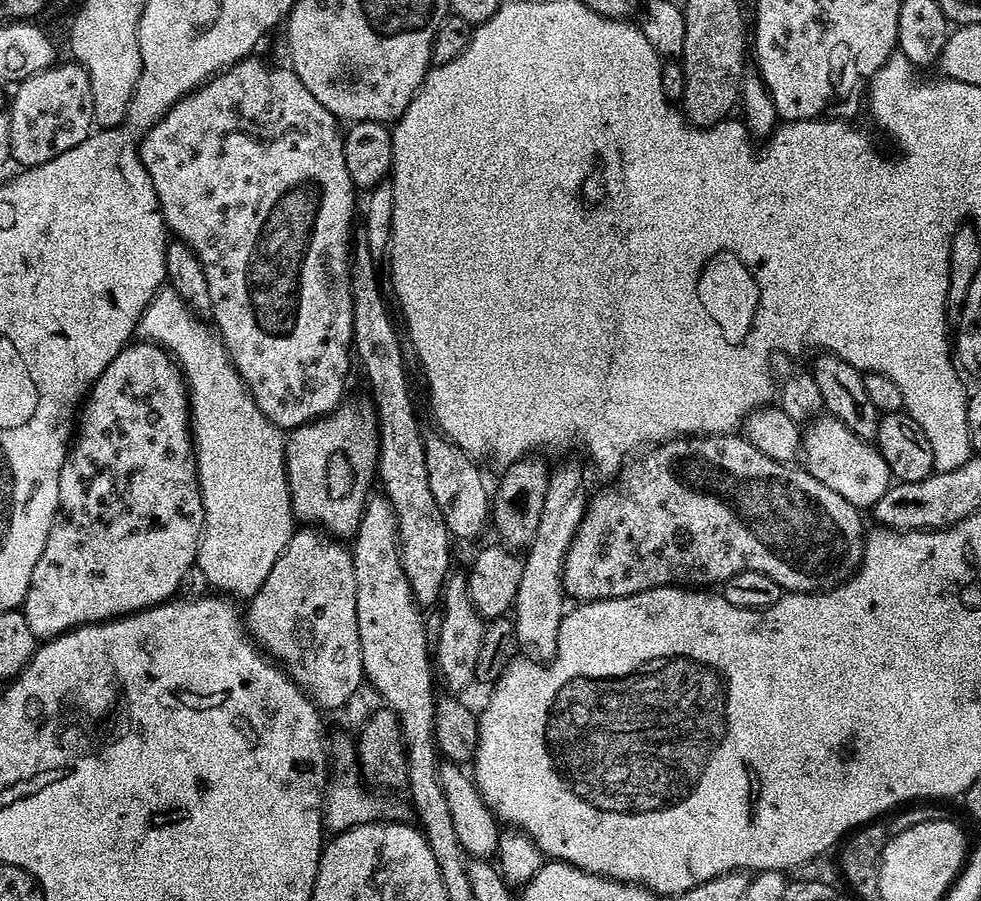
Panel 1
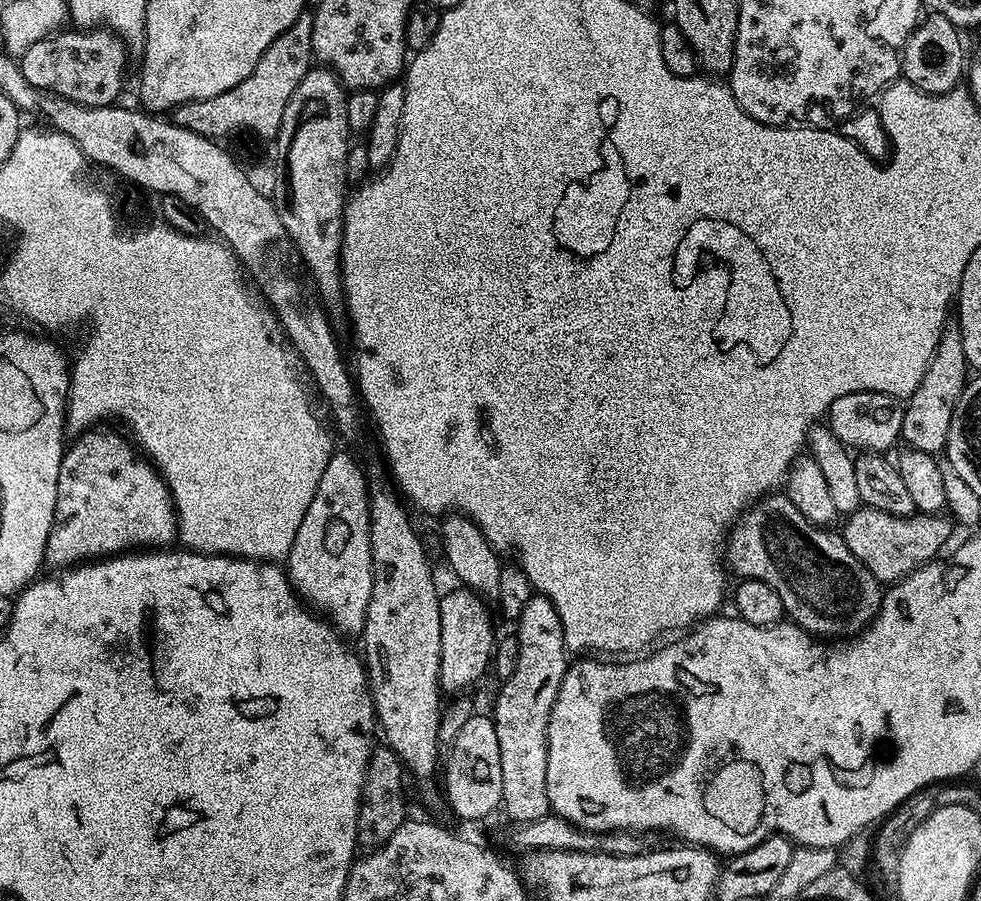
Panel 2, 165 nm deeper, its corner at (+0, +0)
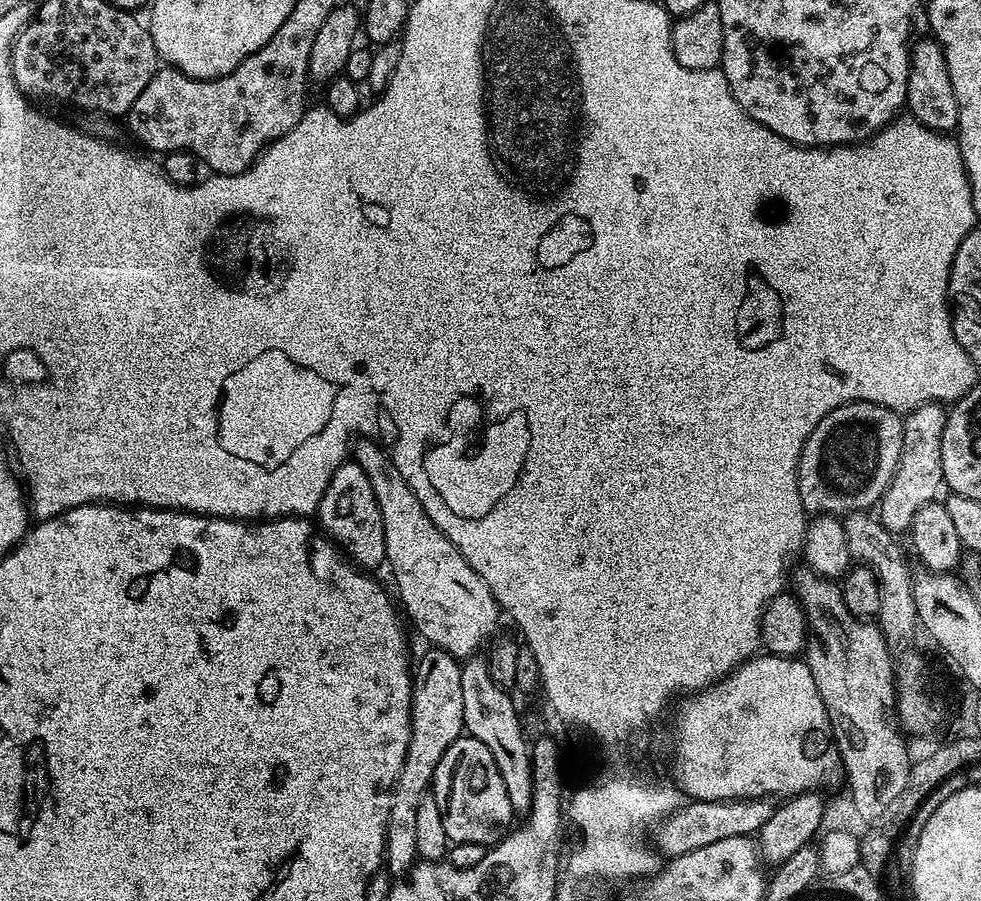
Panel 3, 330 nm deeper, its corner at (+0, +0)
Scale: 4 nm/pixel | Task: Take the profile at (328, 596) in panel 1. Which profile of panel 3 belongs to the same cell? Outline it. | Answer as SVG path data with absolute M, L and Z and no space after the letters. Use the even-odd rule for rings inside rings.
M345 462L338 466L338 470L334 470L334 478L330 478L330 486L326 486L326 494L322 494L320 499L319 516L319 527L361 569L376 570L372 568L385 563L386 534L382 528L382 510L378 510L374 489L362 466L355 462Z

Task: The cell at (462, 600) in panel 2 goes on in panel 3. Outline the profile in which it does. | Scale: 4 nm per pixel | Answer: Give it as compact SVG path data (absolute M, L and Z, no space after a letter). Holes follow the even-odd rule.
M429 647L427 651L428 653L417 664L416 661L414 664L414 689L412 691L414 719L410 730L410 746L406 762L402 762L402 770L392 788L390 818L386 824L383 867L393 878L407 876L412 865L417 863L418 805L422 803L424 796L429 795L432 779L438 770L438 762L442 762L442 754L450 750L450 746L459 736L465 735L462 718L461 661L441 648Z

